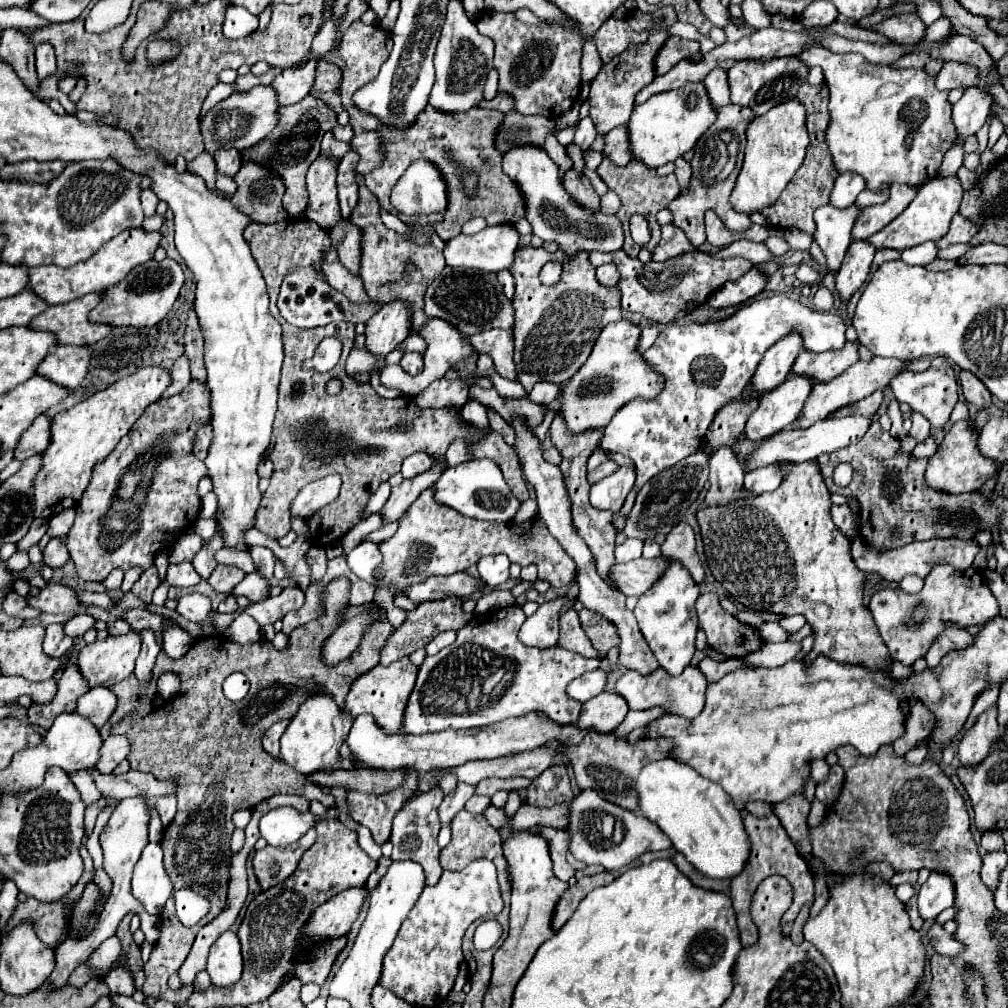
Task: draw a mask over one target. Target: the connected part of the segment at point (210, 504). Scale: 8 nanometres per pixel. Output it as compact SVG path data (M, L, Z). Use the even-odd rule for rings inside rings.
M208 493L208 495L202 499L200 515L204 515L204 519L212 519L214 513L216 513L216 495L214 495L214 493Z

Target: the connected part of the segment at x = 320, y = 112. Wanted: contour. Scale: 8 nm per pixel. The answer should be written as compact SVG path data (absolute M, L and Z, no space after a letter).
M314 95L304 97L300 103L296 105L288 105L288 107L280 107L278 111L280 119L278 125L274 127L272 135L264 137L260 143L256 143L256 147L250 147L248 151L242 151L242 161L254 161L260 163L262 167L270 167L272 173L280 175L280 179L286 185L286 193L284 193L284 209L290 215L298 215L306 209L308 205L308 189L306 189L306 171L308 167L316 161L318 151L320 151L320 141L322 135L326 131L332 131L336 127L336 113L330 111L320 99L316 99Z

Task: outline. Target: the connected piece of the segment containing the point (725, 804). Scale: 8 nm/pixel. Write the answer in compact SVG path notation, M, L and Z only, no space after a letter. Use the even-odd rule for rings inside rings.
M662 759L642 769L636 791L640 797L640 813L656 823L668 835L674 849L702 875L730 881L746 867L750 843L744 831L742 811L736 811L720 785L700 777L692 767L676 759Z

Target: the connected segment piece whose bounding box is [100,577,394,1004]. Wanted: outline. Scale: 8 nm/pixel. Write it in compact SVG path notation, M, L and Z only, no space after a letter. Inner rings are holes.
M346 577L330 581L322 597L324 607L320 619L296 627L290 635L288 647L282 651L278 651L270 641L240 645L230 641L226 635L200 637L182 659L170 659L164 651L160 651L158 661L152 669L152 685L146 687L132 673L128 679L112 687L112 693L118 695L118 705L112 717L100 729L102 739L108 739L110 733L127 736L131 743L131 750L127 756L131 769L152 773L160 781L172 777L180 783L176 817L168 825L160 841L164 849L164 869L174 885L178 885L176 881L180 879L186 887L204 885L212 893L208 897L212 903L210 913L194 927L184 927L176 919L174 899L166 903L160 919L160 937L152 949L150 961L144 964L144 995L176 1004L186 1001L193 993L193 986L189 989L171 990L168 987L168 979L172 971L178 971L184 959L188 957L196 933L212 919L216 919L224 907L230 863L228 845L230 835L234 831L232 813L238 809L256 807L256 803L272 797L276 789L280 793L294 793L298 791L298 781L304 783L304 777L298 771L292 771L292 767L288 767L282 761L276 761L262 749L260 739L264 731L280 719L292 719L302 701L308 695L312 695L312 691L316 691L318 687L328 691L336 699L338 707L344 709L344 699L352 681L380 663L380 651L388 641L388 635L394 631L386 617L376 621L374 627L366 631L360 647L354 651L350 661L342 661L338 667L332 669L328 669L322 663L320 645L342 623L338 611L348 601L348 595L350 581ZM236 671L248 675L250 691L242 701L232 703L224 699L222 683L228 675ZM158 673L178 675L182 687L176 693L176 697L168 699L168 705L154 709L150 713L152 697L156 693L156 681L160 677ZM190 835L202 839L188 839ZM192 867L196 867L194 873L190 873Z

